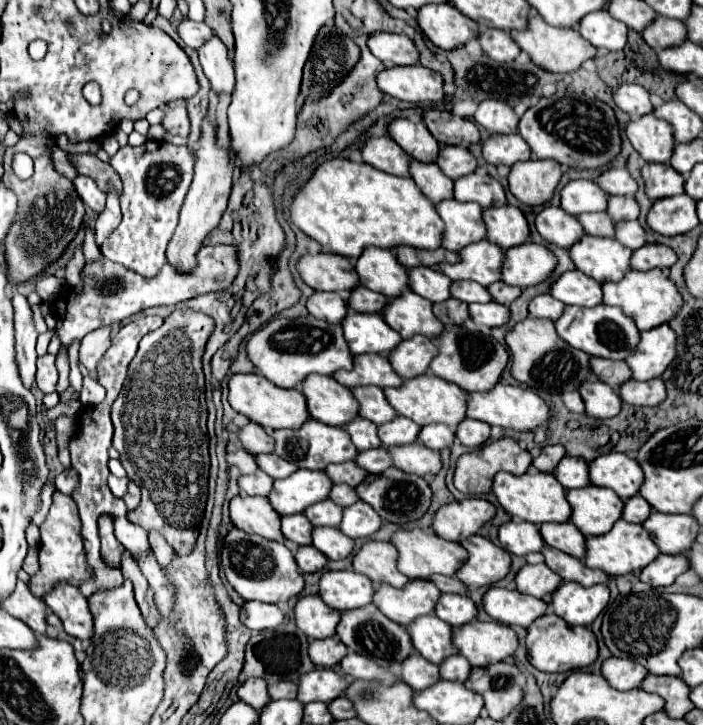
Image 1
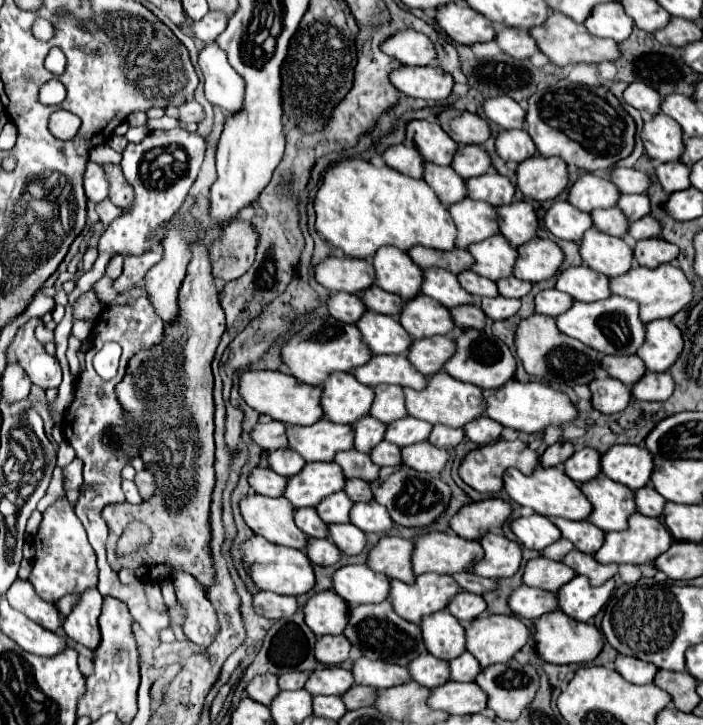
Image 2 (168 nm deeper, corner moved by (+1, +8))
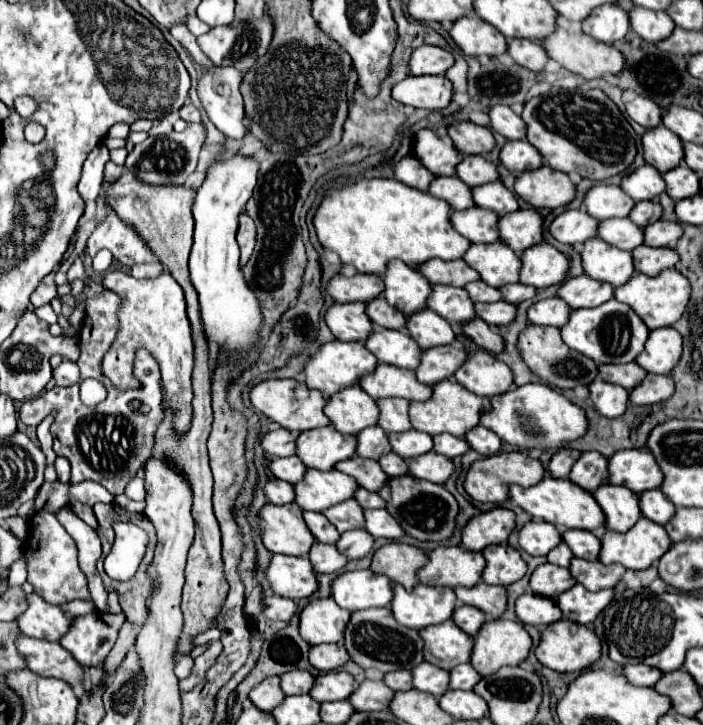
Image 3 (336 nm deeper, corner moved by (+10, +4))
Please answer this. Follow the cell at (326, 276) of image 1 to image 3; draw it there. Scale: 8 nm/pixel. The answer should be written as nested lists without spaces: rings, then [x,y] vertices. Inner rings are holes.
[[[360,273],[354,277],[336,275],[328,283],[328,293],[334,297],[336,303],[352,303],[352,301],[368,303],[380,297],[382,291],[384,291],[382,277],[376,275],[360,275]]]

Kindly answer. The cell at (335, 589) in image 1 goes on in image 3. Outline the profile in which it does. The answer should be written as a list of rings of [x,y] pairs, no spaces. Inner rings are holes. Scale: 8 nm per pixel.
[[[346,571],[334,579],[332,597],[348,611],[386,607],[392,601],[392,585],[388,577],[372,571]]]

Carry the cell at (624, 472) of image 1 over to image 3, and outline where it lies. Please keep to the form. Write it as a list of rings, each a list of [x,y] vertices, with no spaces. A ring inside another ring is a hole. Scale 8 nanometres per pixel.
[[[624,449],[610,457],[610,483],[624,485],[636,493],[658,489],[660,467],[648,449]]]

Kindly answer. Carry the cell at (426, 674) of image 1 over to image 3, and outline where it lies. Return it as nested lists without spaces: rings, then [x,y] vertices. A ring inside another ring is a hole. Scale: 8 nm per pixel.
[[[422,661],[414,671],[414,687],[418,691],[426,691],[426,693],[432,693],[436,697],[440,697],[442,693],[448,691],[448,677],[450,673],[428,663],[428,661]]]

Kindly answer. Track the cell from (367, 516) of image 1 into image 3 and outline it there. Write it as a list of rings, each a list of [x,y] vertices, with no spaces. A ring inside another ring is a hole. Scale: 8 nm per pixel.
[[[366,509],[364,517],[366,517],[366,531],[374,537],[396,541],[406,535],[400,523],[386,509]]]

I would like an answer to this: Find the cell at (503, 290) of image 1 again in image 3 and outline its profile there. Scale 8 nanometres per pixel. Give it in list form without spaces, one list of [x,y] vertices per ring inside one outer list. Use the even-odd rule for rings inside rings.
[[[522,283],[504,285],[504,287],[500,287],[500,291],[502,291],[502,295],[504,295],[504,301],[514,303],[514,305],[518,305],[518,303],[522,303],[522,301],[526,301],[526,299],[532,299],[532,297],[536,295],[536,289],[534,289],[534,287],[522,285]]]

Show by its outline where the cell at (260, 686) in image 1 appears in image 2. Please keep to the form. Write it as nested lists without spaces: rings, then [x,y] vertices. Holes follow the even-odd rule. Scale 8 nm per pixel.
[[[257,675],[249,685],[247,685],[247,695],[253,701],[259,701],[263,705],[269,705],[273,697],[279,693],[277,687],[277,677],[275,675]]]

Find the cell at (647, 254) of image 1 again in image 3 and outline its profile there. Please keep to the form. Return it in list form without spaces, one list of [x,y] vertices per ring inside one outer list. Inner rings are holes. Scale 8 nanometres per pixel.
[[[640,245],[632,251],[634,267],[646,275],[658,275],[664,269],[670,269],[678,263],[678,253],[674,249],[654,249]]]

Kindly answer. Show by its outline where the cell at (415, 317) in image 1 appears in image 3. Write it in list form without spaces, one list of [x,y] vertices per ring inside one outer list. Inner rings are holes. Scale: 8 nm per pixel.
[[[432,309],[418,311],[412,317],[408,317],[406,329],[408,329],[410,337],[422,349],[438,347],[438,345],[450,345],[456,339],[450,323],[446,319],[442,319],[438,313],[434,313]]]

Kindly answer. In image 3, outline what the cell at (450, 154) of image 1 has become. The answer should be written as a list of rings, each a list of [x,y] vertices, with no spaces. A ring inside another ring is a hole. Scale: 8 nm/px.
[[[466,155],[462,163],[456,167],[456,175],[468,187],[476,187],[476,185],[484,185],[500,179],[498,167],[482,155]]]

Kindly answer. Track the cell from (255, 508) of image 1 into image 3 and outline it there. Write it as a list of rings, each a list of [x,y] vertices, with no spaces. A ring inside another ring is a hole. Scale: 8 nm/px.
[[[296,503],[282,507],[266,505],[260,513],[262,539],[268,551],[282,555],[300,555],[308,557],[314,537],[304,525],[302,509]]]

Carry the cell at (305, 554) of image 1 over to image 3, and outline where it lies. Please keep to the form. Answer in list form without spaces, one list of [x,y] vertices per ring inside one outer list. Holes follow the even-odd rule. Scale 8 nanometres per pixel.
[[[314,543],[310,551],[310,563],[316,573],[334,573],[340,571],[348,563],[348,559],[336,549],[336,545]]]

